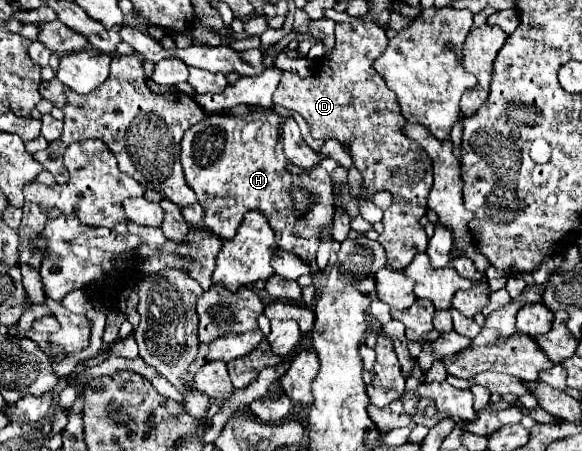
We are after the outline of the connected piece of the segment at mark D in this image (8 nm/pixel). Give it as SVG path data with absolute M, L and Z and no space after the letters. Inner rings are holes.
M350 18L346 22L338 22L336 24L336 46L334 46L332 56L314 60L308 76L300 76L298 72L282 72L282 80L280 80L272 100L274 100L274 104L284 106L284 108L294 110L300 116L304 116L304 120L310 126L312 138L318 138L318 140L334 138L350 152L354 166L362 174L362 188L360 188L358 204L362 204L366 198L372 198L372 194L376 194L378 190L388 190L392 194L392 208L396 206L396 242L380 240L384 250L386 252L412 252L412 250L424 252L426 244L420 244L418 240L408 240L408 234L418 236L418 232L420 232L420 226L416 226L416 224L426 214L428 192L432 188L432 162L428 160L424 150L420 150L408 138L404 138L404 134L400 132L400 128L404 124L404 116L400 114L396 96L384 86L384 80L372 68L372 60L378 58L386 50L386 46L388 46L386 32L374 20L366 22L364 18Z

